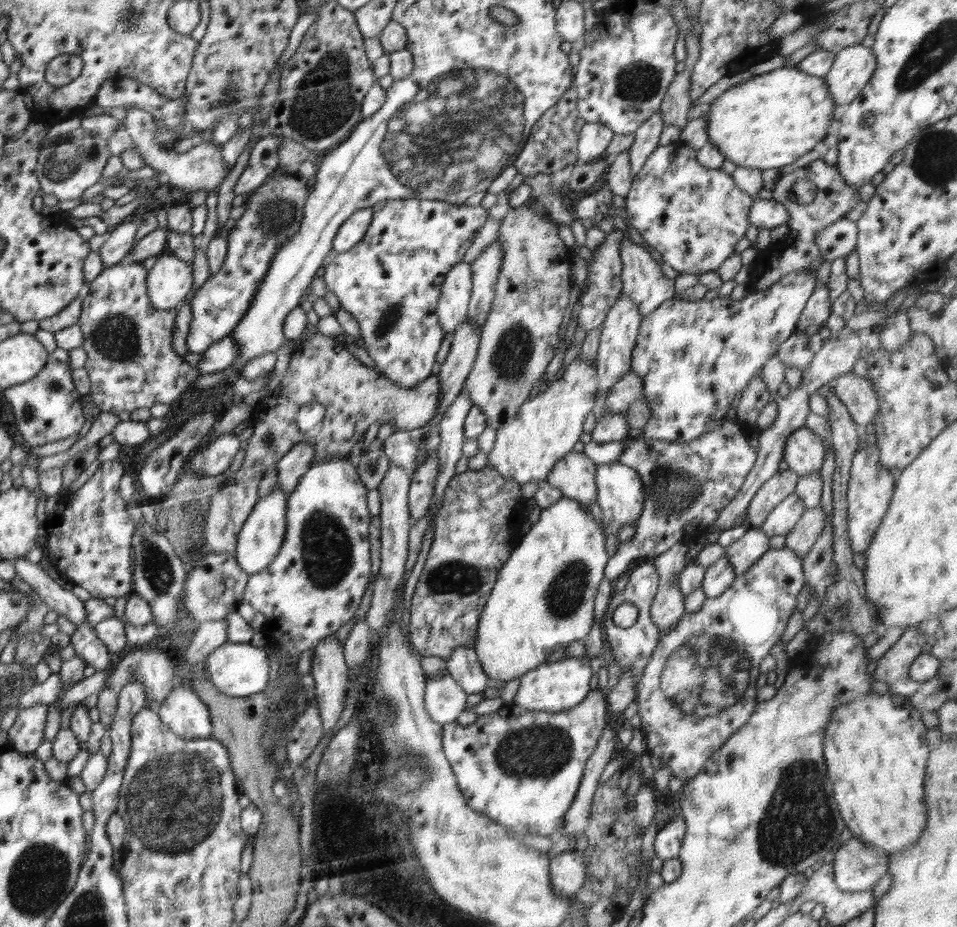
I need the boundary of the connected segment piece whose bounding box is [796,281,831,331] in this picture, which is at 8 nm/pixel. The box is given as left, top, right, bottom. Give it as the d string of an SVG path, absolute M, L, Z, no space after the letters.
M816 281L814 292L810 295L801 312L796 330L805 331L810 324L825 324L830 314L829 288L826 283Z

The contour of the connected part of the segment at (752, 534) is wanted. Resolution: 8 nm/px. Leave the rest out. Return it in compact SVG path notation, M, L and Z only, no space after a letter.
M752 528L742 538L724 548L736 576L744 574L765 552L768 552L769 538L761 528Z

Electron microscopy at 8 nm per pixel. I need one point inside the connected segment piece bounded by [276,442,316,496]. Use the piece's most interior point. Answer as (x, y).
(296, 462)

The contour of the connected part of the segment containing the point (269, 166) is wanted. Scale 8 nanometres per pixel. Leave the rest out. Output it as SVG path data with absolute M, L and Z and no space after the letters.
M268 135L255 142L249 154L246 168L238 177L233 188L235 196L246 194L246 192L260 187L279 168L277 151L279 142L281 142L281 137L278 135Z

